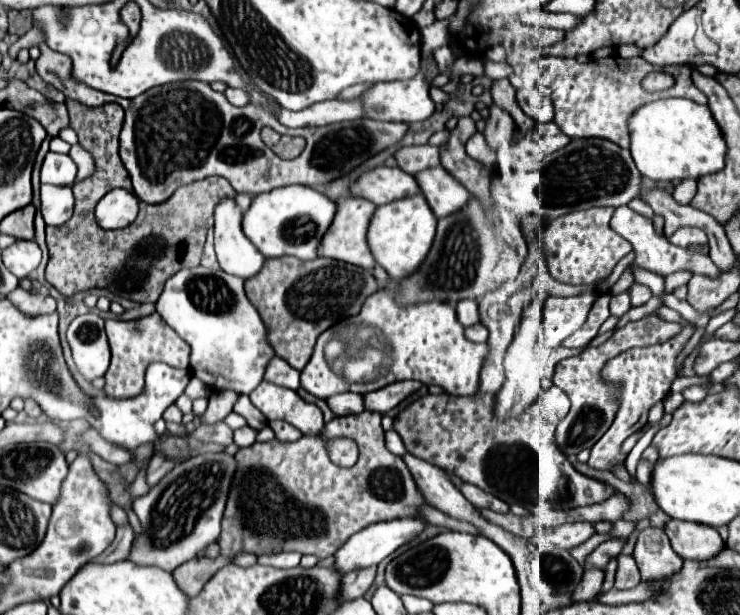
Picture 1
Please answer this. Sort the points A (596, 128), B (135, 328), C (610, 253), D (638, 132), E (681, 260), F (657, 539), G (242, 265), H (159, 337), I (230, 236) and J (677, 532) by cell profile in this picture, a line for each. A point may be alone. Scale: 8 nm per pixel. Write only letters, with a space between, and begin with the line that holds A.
A
B H
C
D
E
F
G I
J

